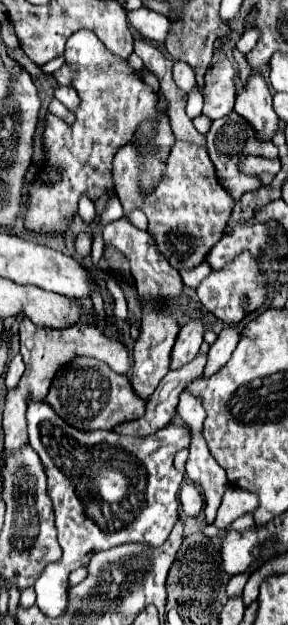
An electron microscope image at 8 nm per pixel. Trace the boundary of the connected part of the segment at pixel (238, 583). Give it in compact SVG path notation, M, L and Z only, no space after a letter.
M244 571L244 573L238 573L238 575L234 575L234 577L230 579L230 583L228 583L228 587L226 587L228 597L236 597L236 595L242 593L242 589L244 589L250 573L252 573L252 571Z

